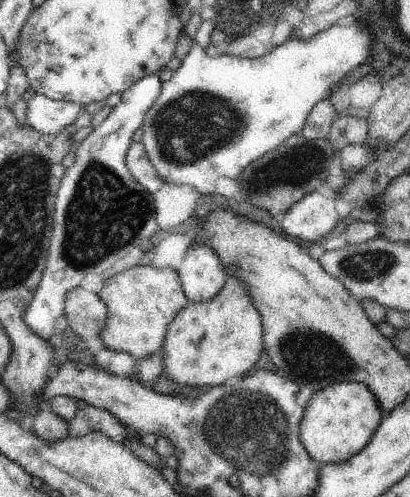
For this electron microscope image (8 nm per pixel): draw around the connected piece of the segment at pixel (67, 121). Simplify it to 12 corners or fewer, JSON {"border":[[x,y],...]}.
{"border":[[36,94],[27,102],[26,122],[42,134],[74,123],[80,103]]}

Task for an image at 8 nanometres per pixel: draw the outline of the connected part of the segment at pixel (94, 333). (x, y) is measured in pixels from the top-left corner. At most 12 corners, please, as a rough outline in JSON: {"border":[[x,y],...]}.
{"border":[[67,292],[65,315],[85,343],[101,338],[107,306],[97,294]]}

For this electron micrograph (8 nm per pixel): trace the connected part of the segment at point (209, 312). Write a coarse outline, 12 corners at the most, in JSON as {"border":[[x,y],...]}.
{"border":[[241,279],[186,305],[163,371],[203,389],[260,360],[263,324]]}

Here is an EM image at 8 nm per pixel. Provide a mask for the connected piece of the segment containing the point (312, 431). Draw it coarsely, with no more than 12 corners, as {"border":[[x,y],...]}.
{"border":[[358,382],[315,392],[300,423],[322,466],[362,452],[384,416]]}

